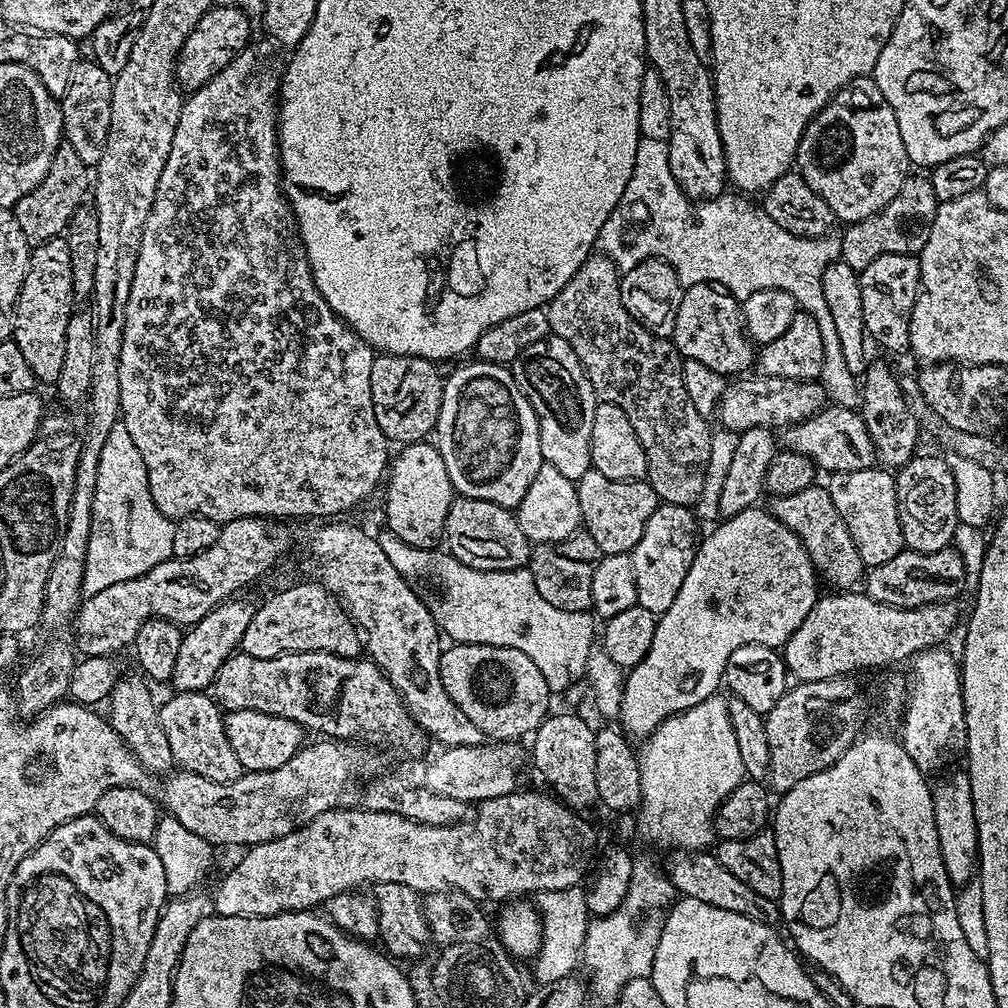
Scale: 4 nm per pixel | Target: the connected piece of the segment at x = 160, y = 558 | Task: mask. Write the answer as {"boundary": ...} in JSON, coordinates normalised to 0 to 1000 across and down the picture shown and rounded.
{"boundary":[[[117,419],[109,427],[101,441],[101,454],[97,458],[97,482],[91,495],[91,521],[89,522],[89,542],[85,546],[85,558],[81,569],[83,591],[97,589],[113,577],[125,577],[137,573],[153,562],[172,555],[173,517],[157,502],[149,490],[145,458],[129,435],[122,419]]]}

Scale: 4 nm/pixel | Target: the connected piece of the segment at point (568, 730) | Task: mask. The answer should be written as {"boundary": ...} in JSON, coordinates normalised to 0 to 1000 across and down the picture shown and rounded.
{"boundary":[[[559,704],[551,710],[545,708],[540,711],[539,716],[532,721],[528,734],[528,746],[526,742],[526,754],[532,757],[532,762],[536,765],[536,770],[545,778],[547,789],[551,790],[556,797],[568,804],[580,804],[586,798],[593,795],[593,775],[590,766],[589,732],[591,722],[583,719],[577,711],[571,710],[570,705]]]}

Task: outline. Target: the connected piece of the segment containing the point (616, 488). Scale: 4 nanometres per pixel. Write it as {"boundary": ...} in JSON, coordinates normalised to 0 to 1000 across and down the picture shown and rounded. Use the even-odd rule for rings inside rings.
{"boundary":[[[586,464],[577,474],[570,477],[571,489],[573,490],[573,502],[575,503],[575,515],[578,527],[582,528],[589,538],[593,538],[593,546],[596,550],[626,549],[629,542],[633,542],[633,534],[637,534],[637,526],[641,526],[641,518],[645,518],[645,510],[653,502],[649,486],[644,482],[642,475],[638,476],[606,476],[601,470],[593,470],[591,464]]]}

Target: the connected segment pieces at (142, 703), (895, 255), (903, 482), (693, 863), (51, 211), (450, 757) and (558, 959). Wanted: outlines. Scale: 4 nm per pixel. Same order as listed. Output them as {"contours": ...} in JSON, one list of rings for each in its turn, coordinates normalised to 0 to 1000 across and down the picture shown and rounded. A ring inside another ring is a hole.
{"contours":[[[[124,670],[116,675],[111,689],[105,695],[105,702],[111,705],[109,717],[113,725],[119,729],[121,736],[141,756],[146,766],[167,768],[172,765],[173,755],[169,748],[169,736],[165,732],[165,724],[161,724],[157,694],[151,691],[147,684],[148,676],[142,670]]],[[[877,250],[863,264],[859,264],[852,270],[855,315],[857,316],[857,327],[862,334],[865,333],[881,349],[902,348],[903,339],[903,315],[907,308],[909,294],[913,291],[913,255],[900,250]]],[[[909,450],[888,469],[889,493],[893,503],[893,521],[897,527],[898,541],[907,548],[930,548],[945,539],[944,531],[952,520],[950,514],[950,486],[946,484],[946,470],[939,455],[933,452],[915,452]]],[[[671,843],[666,846],[667,862],[662,862],[661,868],[667,874],[667,880],[676,890],[684,889],[692,895],[700,895],[700,899],[712,899],[712,903],[725,903],[727,907],[736,907],[749,913],[757,913],[759,917],[769,918],[775,912],[774,899],[771,894],[759,891],[757,887],[752,887],[740,875],[734,874],[729,867],[724,867],[720,859],[705,844],[695,843],[693,845],[680,845]]],[[[62,141],[54,153],[54,161],[50,161],[50,169],[46,177],[30,192],[26,192],[15,204],[18,224],[22,224],[22,232],[26,232],[29,244],[45,242],[48,238],[55,238],[64,233],[64,227],[70,214],[84,201],[85,193],[89,190],[88,164],[73,153],[73,145]]],[[[481,736],[474,740],[441,741],[438,750],[433,750],[421,766],[420,781],[435,788],[446,788],[465,796],[475,796],[494,792],[498,788],[513,785],[512,773],[516,770],[516,761],[522,758],[522,746],[512,736]]],[[[575,879],[537,885],[531,890],[530,897],[535,904],[538,919],[538,935],[530,949],[530,955],[534,973],[539,977],[562,970],[572,963],[570,960],[573,960],[577,952],[585,906],[580,882]]]]}

